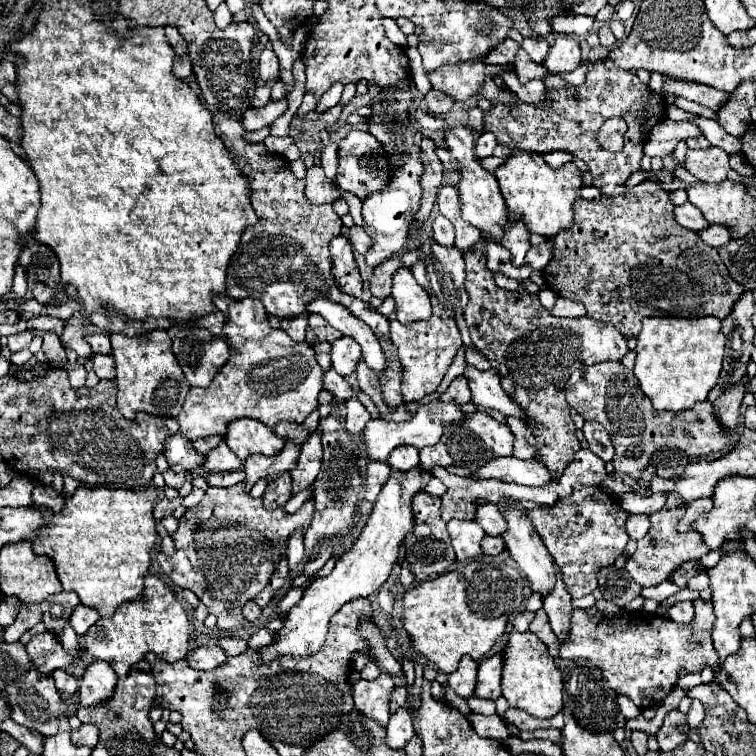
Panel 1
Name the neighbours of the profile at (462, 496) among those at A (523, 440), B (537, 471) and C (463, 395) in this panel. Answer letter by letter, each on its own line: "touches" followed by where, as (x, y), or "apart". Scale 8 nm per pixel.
A: apart
B: touches (489, 479)
C: apart

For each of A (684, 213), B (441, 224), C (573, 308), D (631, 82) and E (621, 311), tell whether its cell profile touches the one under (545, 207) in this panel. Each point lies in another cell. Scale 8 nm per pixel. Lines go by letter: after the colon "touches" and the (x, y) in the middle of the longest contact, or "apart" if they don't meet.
A: apart
B: apart
C: apart
D: touches (526, 150)
E: touches (573, 219)

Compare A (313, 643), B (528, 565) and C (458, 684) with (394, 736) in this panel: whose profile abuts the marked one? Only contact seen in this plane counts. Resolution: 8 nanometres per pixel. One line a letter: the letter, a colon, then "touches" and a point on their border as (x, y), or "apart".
A: apart
B: apart
C: apart

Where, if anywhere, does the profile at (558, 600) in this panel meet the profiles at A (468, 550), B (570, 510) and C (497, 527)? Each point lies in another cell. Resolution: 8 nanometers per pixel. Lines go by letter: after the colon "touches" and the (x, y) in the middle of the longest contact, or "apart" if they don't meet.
A: apart
B: touches (563, 582)
C: apart

